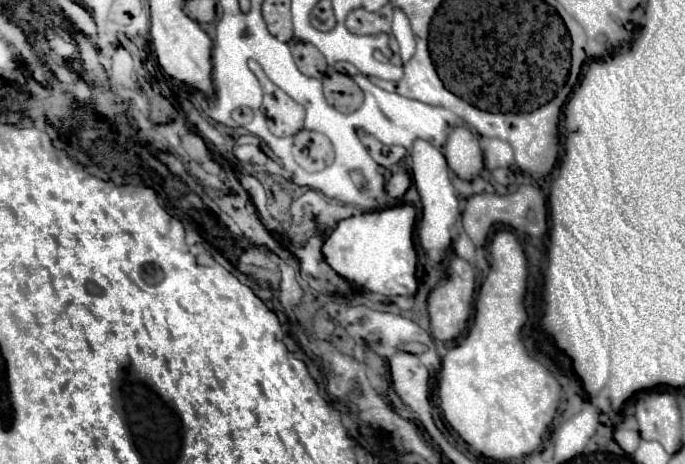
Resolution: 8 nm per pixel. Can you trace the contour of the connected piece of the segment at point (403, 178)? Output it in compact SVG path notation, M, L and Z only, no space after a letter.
M395 172L395 174L387 180L385 190L387 190L387 194L389 194L391 198L401 198L401 196L407 192L409 186L411 186L409 174L407 174L407 172Z

